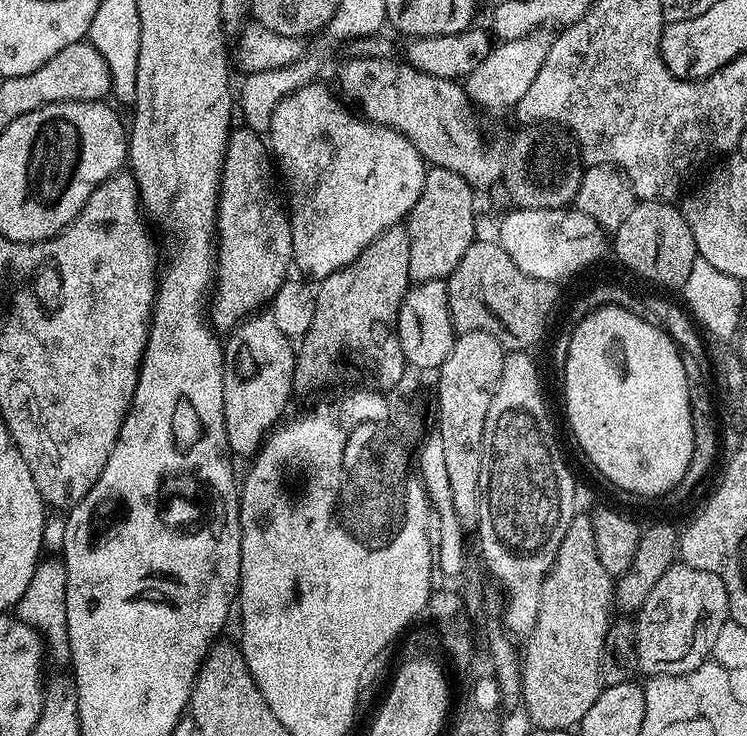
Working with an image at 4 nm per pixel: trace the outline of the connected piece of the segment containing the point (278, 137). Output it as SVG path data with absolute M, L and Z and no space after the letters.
M318 83L303 85L282 98L266 133L279 175L288 179L286 204L292 222L295 271L316 282L354 262L375 236L407 217L414 202L418 202L418 194L422 194L426 171L425 160L401 132L365 120L355 111L347 112L345 101L333 89L332 93L326 85Z

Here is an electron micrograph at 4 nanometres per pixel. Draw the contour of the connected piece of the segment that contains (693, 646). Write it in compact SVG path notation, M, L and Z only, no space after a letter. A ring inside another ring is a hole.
M673 562L654 582L654 590L634 616L634 656L645 677L681 676L693 672L712 655L714 642L724 624L729 623L726 586L718 574Z

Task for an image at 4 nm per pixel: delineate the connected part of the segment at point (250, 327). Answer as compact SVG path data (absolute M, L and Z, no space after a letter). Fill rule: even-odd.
M268 310L241 320L227 337L224 344L227 357L224 365L224 421L233 457L255 456L265 436L281 423L284 407L294 396L292 379L296 353L293 341L281 331Z

